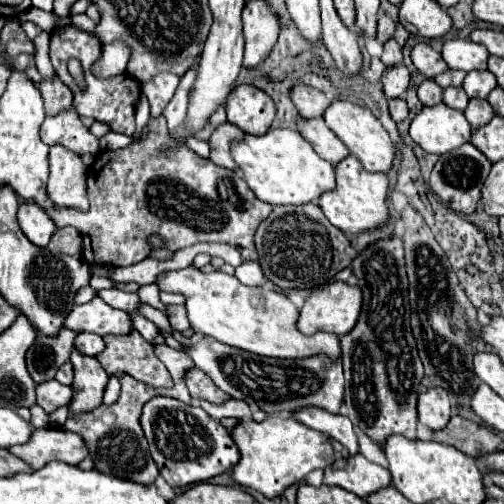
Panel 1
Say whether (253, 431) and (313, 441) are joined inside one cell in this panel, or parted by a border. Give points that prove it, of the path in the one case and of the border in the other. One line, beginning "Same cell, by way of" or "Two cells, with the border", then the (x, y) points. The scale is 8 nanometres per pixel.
Same cell, by way of (259, 437)

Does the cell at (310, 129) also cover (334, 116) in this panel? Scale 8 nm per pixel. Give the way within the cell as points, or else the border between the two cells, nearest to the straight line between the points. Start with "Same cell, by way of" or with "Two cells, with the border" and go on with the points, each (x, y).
Two cells, with the border (322, 117), (326, 126), (329, 126), (332, 132), (346, 145), (346, 148), (349, 148), (351, 155)

